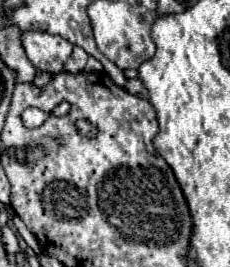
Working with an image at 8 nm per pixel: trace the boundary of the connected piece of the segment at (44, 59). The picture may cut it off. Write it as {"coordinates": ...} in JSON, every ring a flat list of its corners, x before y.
{"coordinates":[[22,31,20,33,26,57,34,65,34,69,42,73,56,75,66,59,72,55,72,45,58,35,50,35,46,31]]}

